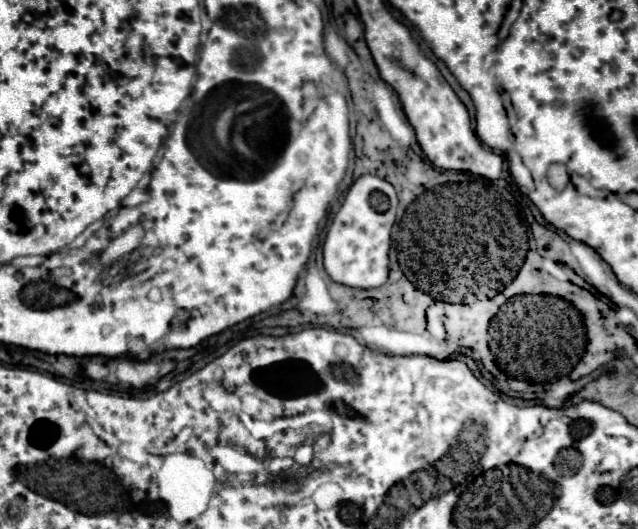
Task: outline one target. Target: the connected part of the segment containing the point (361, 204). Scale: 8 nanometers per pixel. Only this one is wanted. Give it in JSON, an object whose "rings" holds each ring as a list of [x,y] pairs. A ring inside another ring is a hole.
{"rings":[[[366,174],[352,184],[324,240],[324,268],[334,282],[368,290],[388,280],[390,230],[396,220],[396,206],[398,198],[390,182]]]}

